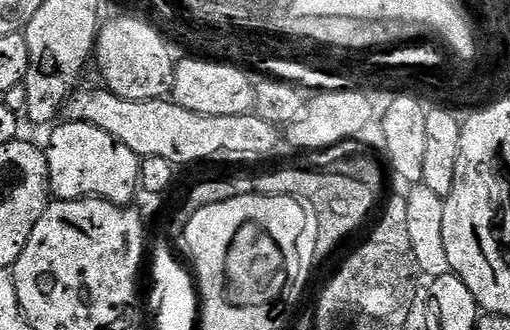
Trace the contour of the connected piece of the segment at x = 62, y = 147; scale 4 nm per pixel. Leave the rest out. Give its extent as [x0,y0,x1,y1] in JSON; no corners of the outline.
[44,120,140,205]

